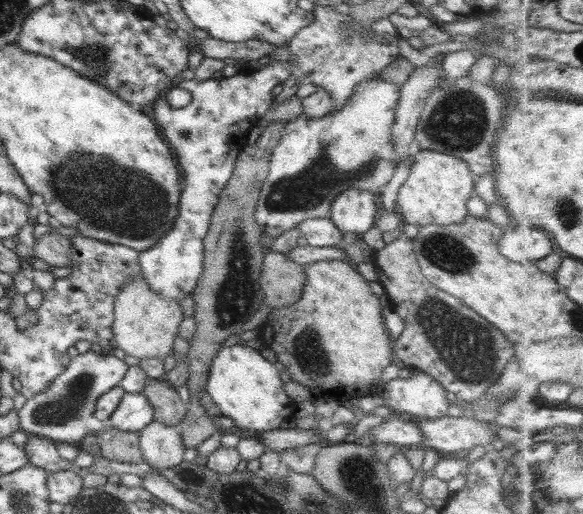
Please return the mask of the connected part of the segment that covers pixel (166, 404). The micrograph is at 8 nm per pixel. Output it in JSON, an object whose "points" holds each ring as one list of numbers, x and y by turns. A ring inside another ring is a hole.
{"points":[[163,378,150,379,142,392,154,408,154,420,167,426,176,426,185,416,187,402,182,401,176,390]]}

